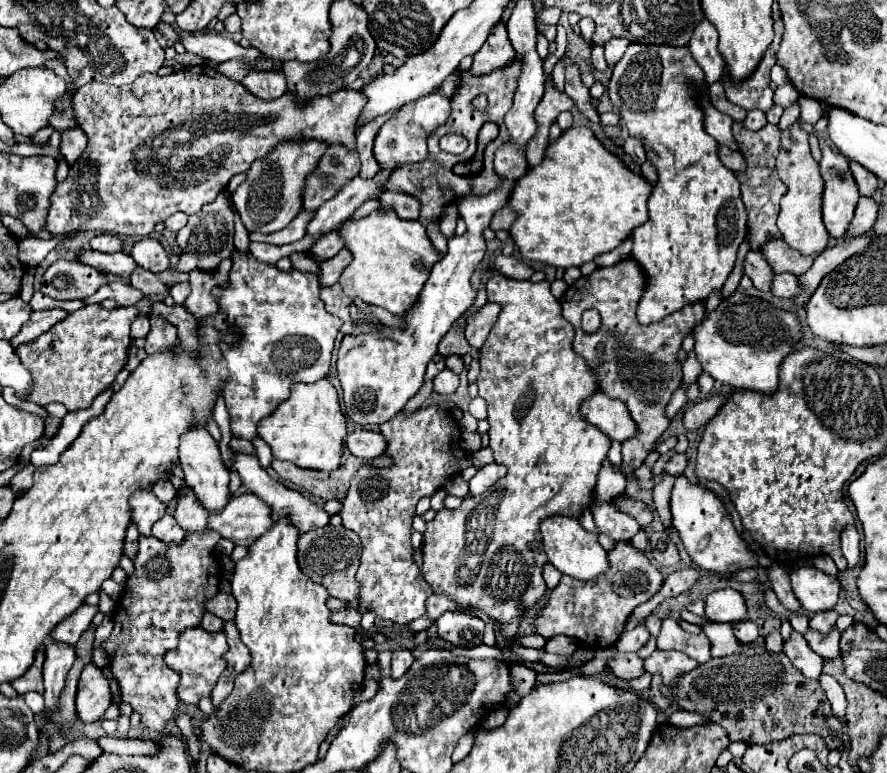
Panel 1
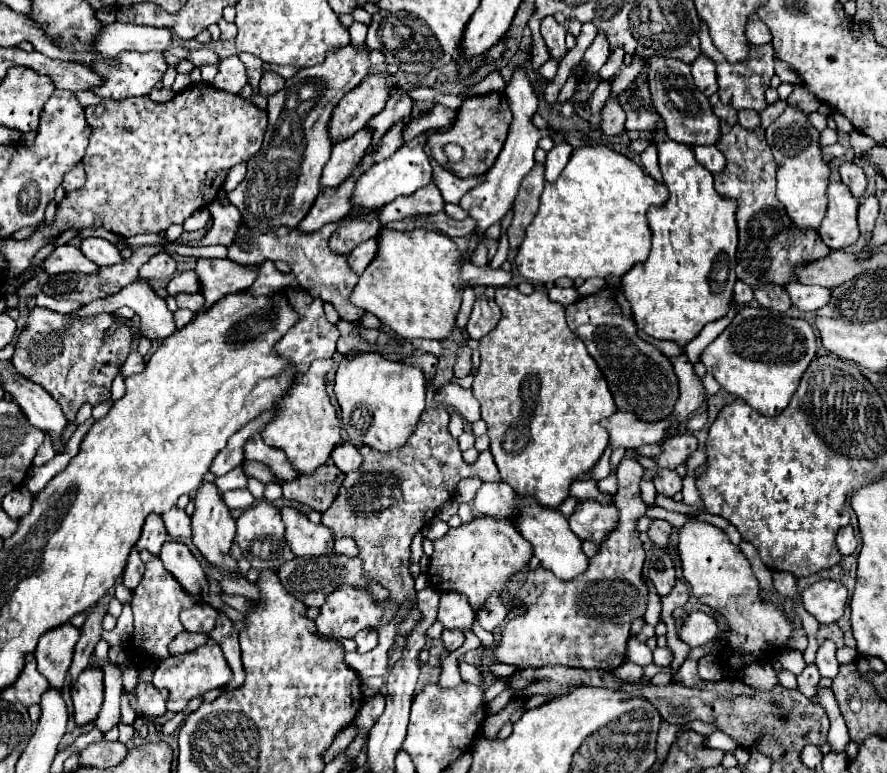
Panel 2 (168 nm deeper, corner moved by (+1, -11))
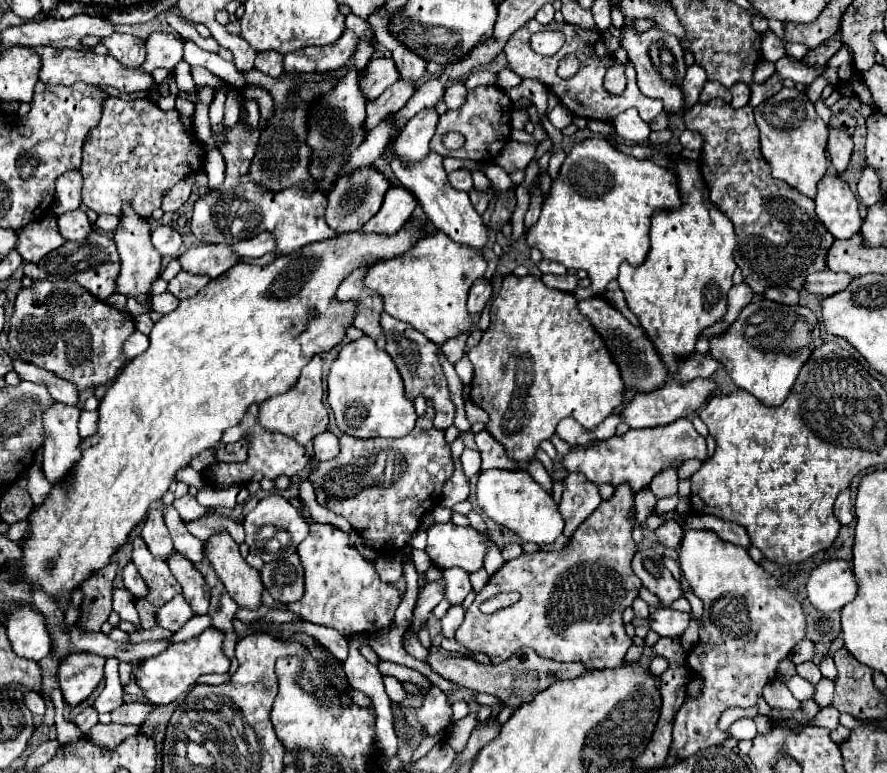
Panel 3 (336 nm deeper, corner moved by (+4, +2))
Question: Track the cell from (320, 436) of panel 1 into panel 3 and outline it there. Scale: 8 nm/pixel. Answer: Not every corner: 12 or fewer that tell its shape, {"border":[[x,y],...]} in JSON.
{"border":[[322,359],[284,395],[260,405],[260,425],[306,445],[328,427]]}

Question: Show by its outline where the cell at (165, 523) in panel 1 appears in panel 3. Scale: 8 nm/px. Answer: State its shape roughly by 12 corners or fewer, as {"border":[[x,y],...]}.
{"border":[[186,555],[166,559],[196,615],[208,613],[210,589]]}

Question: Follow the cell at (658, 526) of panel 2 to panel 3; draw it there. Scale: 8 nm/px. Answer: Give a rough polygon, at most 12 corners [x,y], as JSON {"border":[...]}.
{"border":[[664,521],[656,539],[666,547],[678,547],[682,527],[676,521]]}

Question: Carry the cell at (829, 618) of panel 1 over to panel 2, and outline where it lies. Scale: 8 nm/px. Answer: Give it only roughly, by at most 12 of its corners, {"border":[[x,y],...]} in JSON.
{"border":[[825,640],[815,660],[823,678],[839,674],[835,644]]}

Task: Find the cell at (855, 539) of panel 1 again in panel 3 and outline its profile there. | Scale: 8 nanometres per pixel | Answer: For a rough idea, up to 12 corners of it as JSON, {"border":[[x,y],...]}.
{"border":[[842,491],[834,505],[840,525],[850,525],[850,491]]}

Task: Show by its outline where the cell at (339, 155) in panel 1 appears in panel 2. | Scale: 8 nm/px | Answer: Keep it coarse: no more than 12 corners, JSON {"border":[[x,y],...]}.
{"border":[[359,130],[333,146],[321,188],[339,186],[371,146],[371,132]]}

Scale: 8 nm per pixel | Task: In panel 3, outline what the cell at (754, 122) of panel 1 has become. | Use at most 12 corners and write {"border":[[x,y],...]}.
{"border":[[746,83],[732,87],[732,107],[740,109],[750,101]]}

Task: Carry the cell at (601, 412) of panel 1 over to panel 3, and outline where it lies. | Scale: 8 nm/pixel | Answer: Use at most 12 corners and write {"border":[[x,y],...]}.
{"border":[[676,383],[634,395],[620,411],[634,429],[692,415],[716,385]]}

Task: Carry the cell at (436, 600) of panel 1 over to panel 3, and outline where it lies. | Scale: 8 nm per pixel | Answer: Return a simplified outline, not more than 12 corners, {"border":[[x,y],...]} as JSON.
{"border":[[444,571],[446,599],[460,605],[470,593],[468,573]]}

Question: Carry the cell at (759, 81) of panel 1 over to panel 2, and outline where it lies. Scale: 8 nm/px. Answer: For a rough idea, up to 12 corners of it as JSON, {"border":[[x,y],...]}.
{"border":[[701,22],[701,54],[717,66],[719,98],[735,110],[765,110],[773,46],[751,46],[729,64]]}

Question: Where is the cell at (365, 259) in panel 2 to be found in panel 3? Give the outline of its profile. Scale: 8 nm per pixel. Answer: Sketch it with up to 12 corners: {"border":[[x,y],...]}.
{"border":[[392,187],[362,233],[394,235],[410,219],[416,199]]}

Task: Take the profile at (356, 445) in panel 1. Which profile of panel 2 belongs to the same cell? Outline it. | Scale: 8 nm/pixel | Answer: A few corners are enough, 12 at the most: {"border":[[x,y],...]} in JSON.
{"border":[[339,444],[331,452],[341,472],[359,468],[361,454],[351,444]]}

